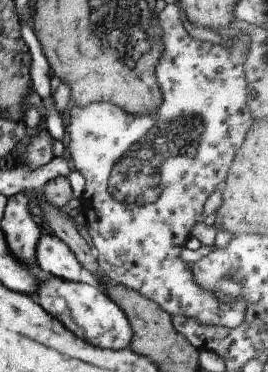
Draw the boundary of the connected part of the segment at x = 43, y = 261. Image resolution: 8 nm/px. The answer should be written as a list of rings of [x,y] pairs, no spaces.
[[[50,234],[40,236],[34,260],[45,276],[56,277],[69,283],[79,283],[87,279],[80,263],[67,246]]]

